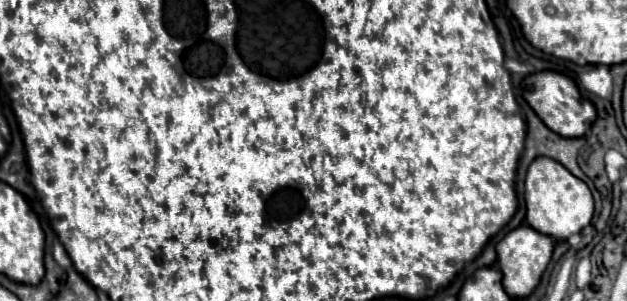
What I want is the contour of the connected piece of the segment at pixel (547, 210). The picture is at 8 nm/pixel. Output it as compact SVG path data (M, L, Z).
M537 157L529 165L525 179L525 203L527 223L533 229L539 229L539 233L547 233L555 241L565 241L569 235L579 233L591 223L593 217L593 195L589 187L549 157Z

